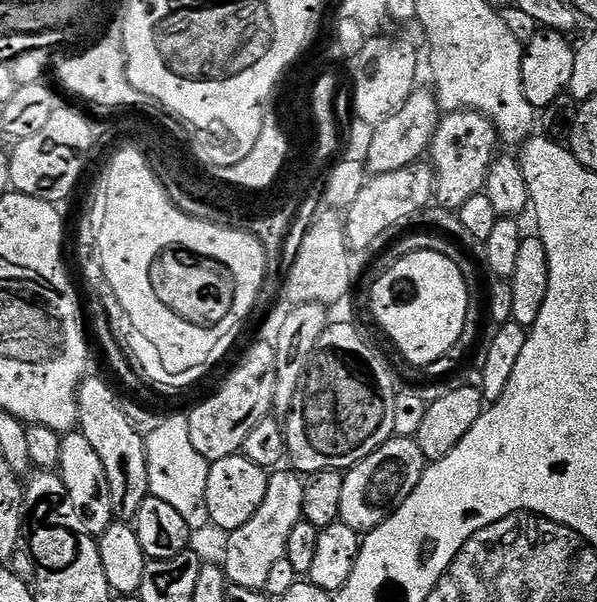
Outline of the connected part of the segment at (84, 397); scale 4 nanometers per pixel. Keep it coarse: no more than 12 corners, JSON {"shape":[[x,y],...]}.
{"shape":[[93,375],[78,424],[106,470],[115,518],[150,492],[145,438]]}

